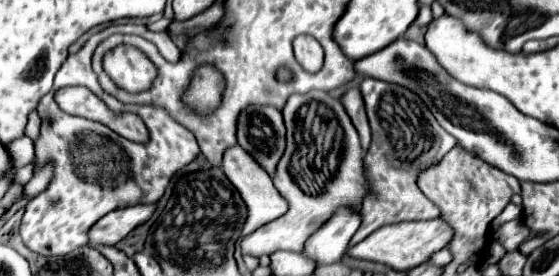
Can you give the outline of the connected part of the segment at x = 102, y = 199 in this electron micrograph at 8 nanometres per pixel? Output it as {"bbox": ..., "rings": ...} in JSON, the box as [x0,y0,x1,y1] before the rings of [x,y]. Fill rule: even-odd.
{"bbox":[20,23,200,257],"rings":[[[128,23],[128,25],[112,25],[92,35],[86,41],[86,45],[76,55],[70,55],[66,63],[60,67],[50,93],[46,93],[38,103],[38,113],[42,117],[42,131],[40,131],[40,137],[36,139],[36,165],[40,167],[48,159],[52,159],[56,175],[54,175],[54,181],[48,185],[48,189],[28,203],[20,225],[20,235],[24,245],[38,255],[62,257],[74,249],[88,245],[90,227],[114,209],[122,209],[138,203],[158,203],[170,179],[184,165],[196,159],[200,153],[194,133],[184,125],[180,125],[166,109],[156,105],[126,105],[116,97],[108,95],[100,87],[98,77],[92,71],[92,55],[98,43],[102,43],[106,37],[114,33],[140,35],[152,41],[166,61],[180,59],[180,51],[170,41],[170,37],[166,37],[164,33],[150,33],[144,25]],[[70,85],[88,87],[112,111],[132,111],[140,115],[150,131],[150,141],[146,145],[132,143],[116,133],[110,133],[110,129],[102,123],[64,113],[54,101],[54,93]],[[48,119],[50,119],[50,125],[48,125]]]}

